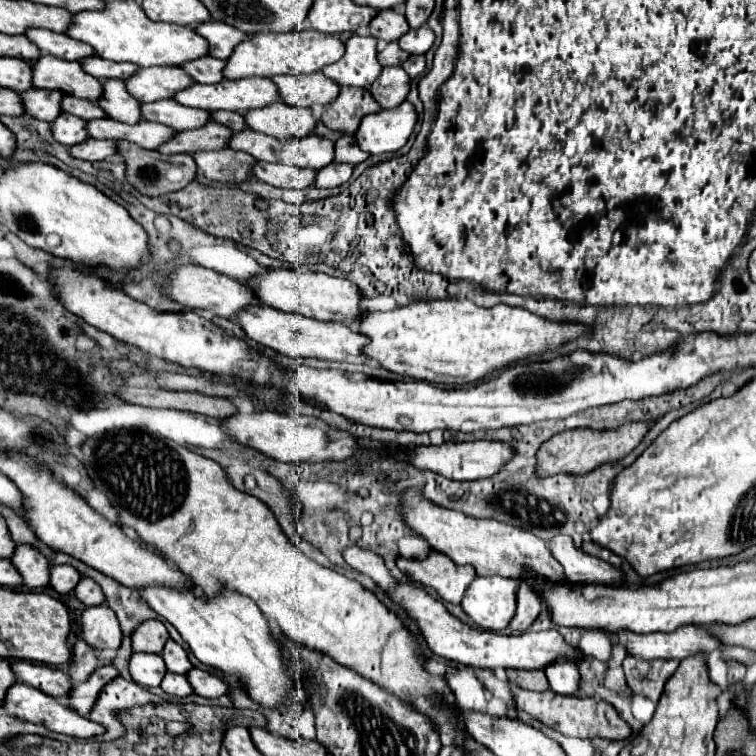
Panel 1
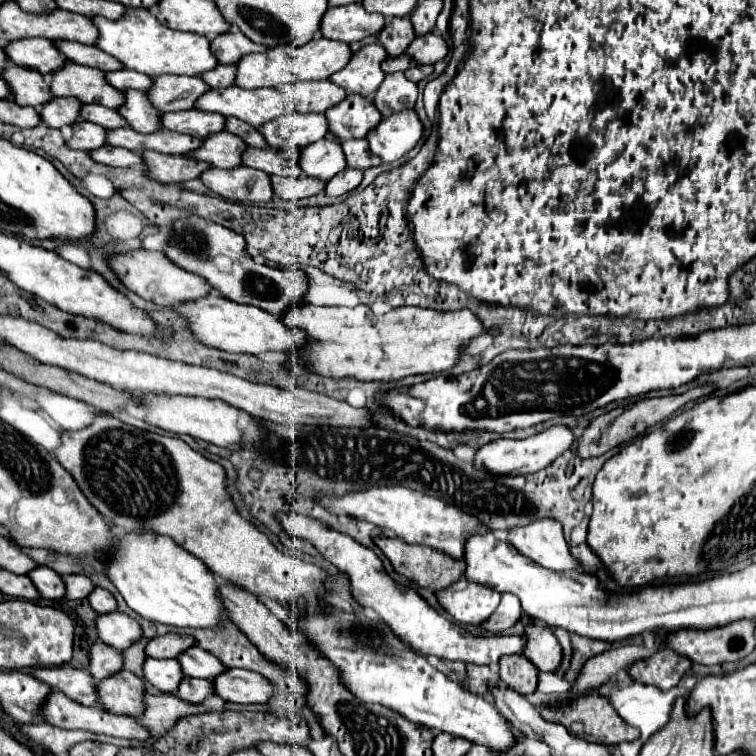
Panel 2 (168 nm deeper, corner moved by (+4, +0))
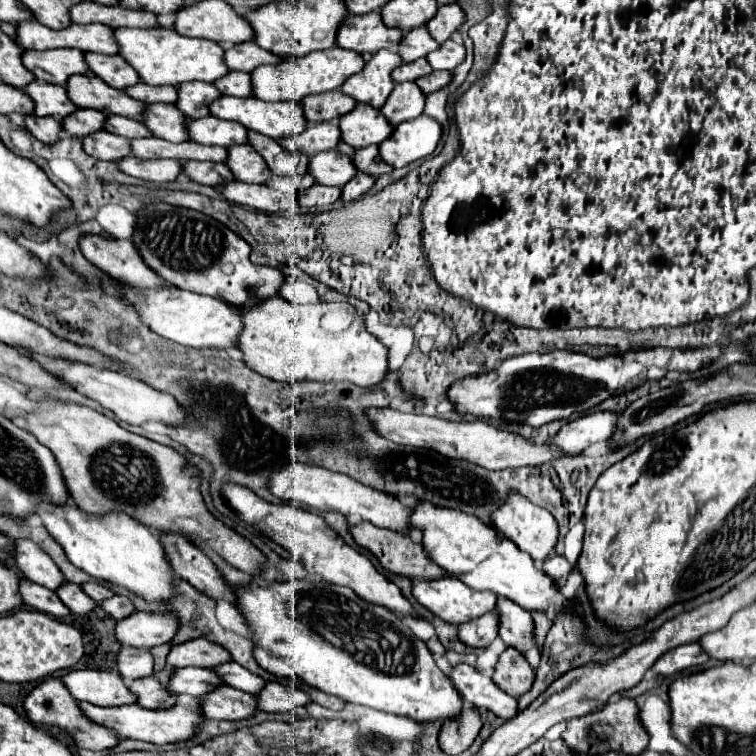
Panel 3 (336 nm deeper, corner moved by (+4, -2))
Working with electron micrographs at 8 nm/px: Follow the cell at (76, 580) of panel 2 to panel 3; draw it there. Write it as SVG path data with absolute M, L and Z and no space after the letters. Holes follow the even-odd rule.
M96 581L84 583L84 585L82 585L82 589L86 591L86 595L90 595L92 599L96 599L98 603L102 603L104 599L108 599L108 597L112 597L112 595L114 595L114 591L112 591L112 589L108 589L106 585L96 583Z

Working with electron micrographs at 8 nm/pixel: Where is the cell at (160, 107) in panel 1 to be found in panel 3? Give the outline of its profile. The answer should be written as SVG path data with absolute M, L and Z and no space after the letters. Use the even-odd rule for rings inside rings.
M202 117L202 119L190 119L188 121L188 131L190 139L202 145L222 145L222 147L232 147L232 145L242 145L248 143L248 131L240 123L234 121L224 121L218 117Z

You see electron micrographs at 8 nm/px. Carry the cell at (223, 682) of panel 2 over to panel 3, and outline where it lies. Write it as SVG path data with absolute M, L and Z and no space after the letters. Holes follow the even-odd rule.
M266 683L264 691L258 693L258 703L262 711L268 713L288 713L310 703L310 695L304 689L288 687L282 683Z

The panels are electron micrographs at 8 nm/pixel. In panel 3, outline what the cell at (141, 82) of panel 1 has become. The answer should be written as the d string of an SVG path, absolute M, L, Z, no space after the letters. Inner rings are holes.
M191 81L182 83L182 87L178 87L178 109L182 113L186 113L188 119L200 119L200 117L208 117L210 115L210 105L212 101L220 99L222 93L212 85L204 81Z

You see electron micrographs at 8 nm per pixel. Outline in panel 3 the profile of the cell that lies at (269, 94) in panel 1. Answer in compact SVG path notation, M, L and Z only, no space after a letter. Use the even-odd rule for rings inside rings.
M224 95L224 99L216 99L210 105L210 113L218 119L226 119L226 121L236 121L240 125L244 125L250 131L262 133L266 137L272 139L284 139L284 137L298 137L300 133L304 133L308 121L304 117L302 105L300 103L266 103L258 97L228 97Z

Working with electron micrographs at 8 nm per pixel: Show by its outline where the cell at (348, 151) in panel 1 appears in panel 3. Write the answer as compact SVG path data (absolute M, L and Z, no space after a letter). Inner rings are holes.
M364 147L362 151L356 151L354 165L358 167L358 171L368 173L368 175L372 175L372 177L390 173L390 171L394 169L394 167L390 167L388 163L384 163L384 161L380 159L378 147Z

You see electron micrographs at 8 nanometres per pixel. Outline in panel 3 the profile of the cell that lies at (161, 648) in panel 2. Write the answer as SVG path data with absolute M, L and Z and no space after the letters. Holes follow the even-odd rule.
M194 639L190 643L174 645L170 655L168 655L168 665L170 667L206 667L214 669L222 663L232 661L230 653L218 645L210 643L208 639Z

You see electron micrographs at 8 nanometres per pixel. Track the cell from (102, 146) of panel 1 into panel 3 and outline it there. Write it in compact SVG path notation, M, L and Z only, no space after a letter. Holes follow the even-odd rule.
M130 157L130 159L122 159L118 167L122 167L122 171L132 177L152 183L172 183L182 175L182 163L178 163L176 159L144 161L138 157Z

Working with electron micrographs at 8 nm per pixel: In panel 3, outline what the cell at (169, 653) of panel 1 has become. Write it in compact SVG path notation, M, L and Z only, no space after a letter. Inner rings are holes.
M234 661L224 663L222 667L216 667L214 671L218 673L218 677L224 679L224 683L228 683L230 687L236 687L240 691L246 691L250 695L258 695L266 685L266 681L262 677L250 673L248 669L244 669L242 665L238 665Z

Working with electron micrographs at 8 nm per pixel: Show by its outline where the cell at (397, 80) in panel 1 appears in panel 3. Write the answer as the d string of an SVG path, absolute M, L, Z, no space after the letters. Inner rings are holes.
M398 83L390 93L386 107L382 107L382 115L390 119L390 123L394 123L396 127L408 119L422 115L424 105L426 97L416 83Z

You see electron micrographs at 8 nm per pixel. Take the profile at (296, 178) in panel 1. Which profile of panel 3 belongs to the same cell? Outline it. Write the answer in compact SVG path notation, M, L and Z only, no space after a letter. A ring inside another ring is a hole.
M314 185L306 191L302 191L298 195L300 199L300 205L302 207L326 207L326 205L332 205L340 199L342 195L342 189L340 187L322 187L322 185Z

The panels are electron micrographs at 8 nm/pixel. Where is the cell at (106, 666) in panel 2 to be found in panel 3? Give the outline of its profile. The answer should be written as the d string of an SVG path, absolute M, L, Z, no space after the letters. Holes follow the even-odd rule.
M124 647L118 653L118 673L126 679L126 683L152 675L154 673L152 653L148 649Z

